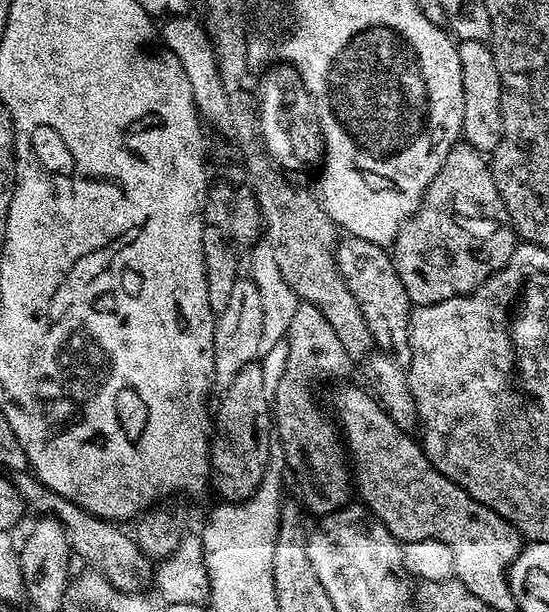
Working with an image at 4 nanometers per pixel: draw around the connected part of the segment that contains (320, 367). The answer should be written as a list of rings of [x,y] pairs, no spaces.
[[[306,302],[296,305],[287,324],[287,361],[279,381],[273,384],[273,428],[284,441],[292,440],[299,447],[300,454],[307,459],[307,476],[323,495],[309,497],[305,503],[306,511],[326,514],[346,508],[352,499],[353,469],[336,421],[328,413],[327,417],[311,397],[311,383],[341,375],[347,367],[352,367],[353,361],[345,346],[341,346],[337,330],[329,326],[328,319],[317,306]]]

